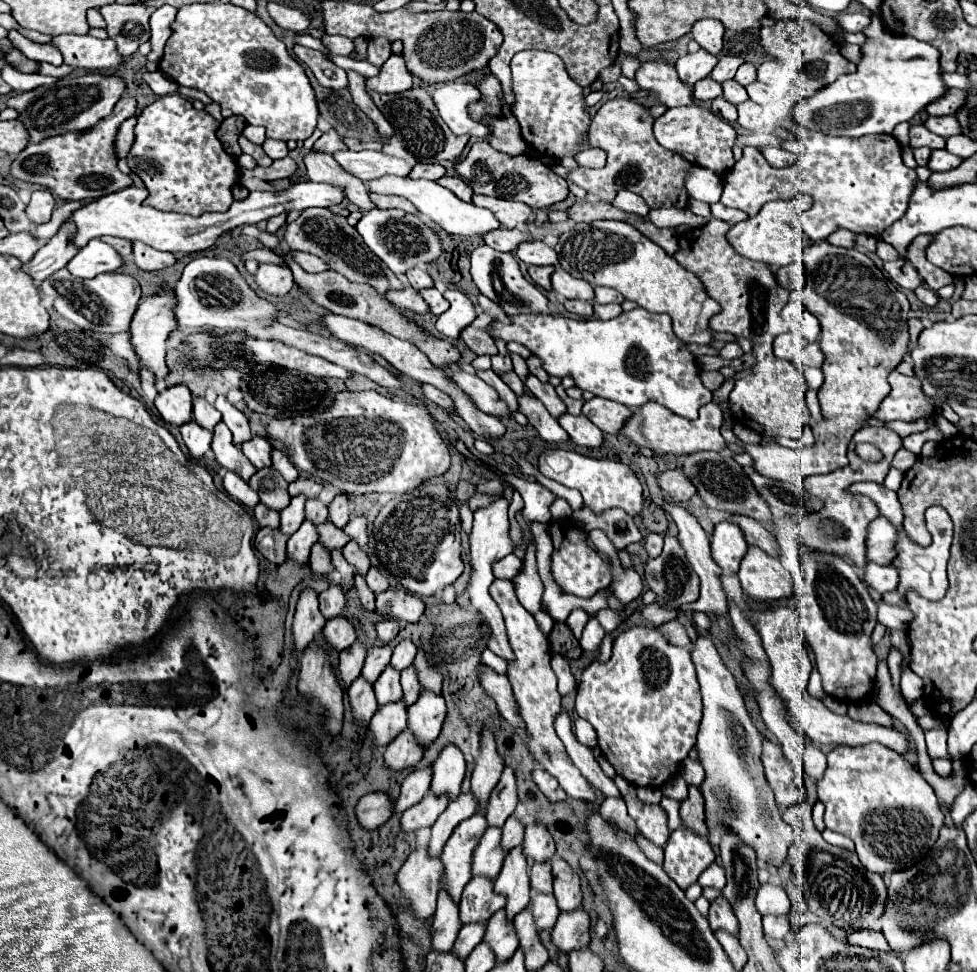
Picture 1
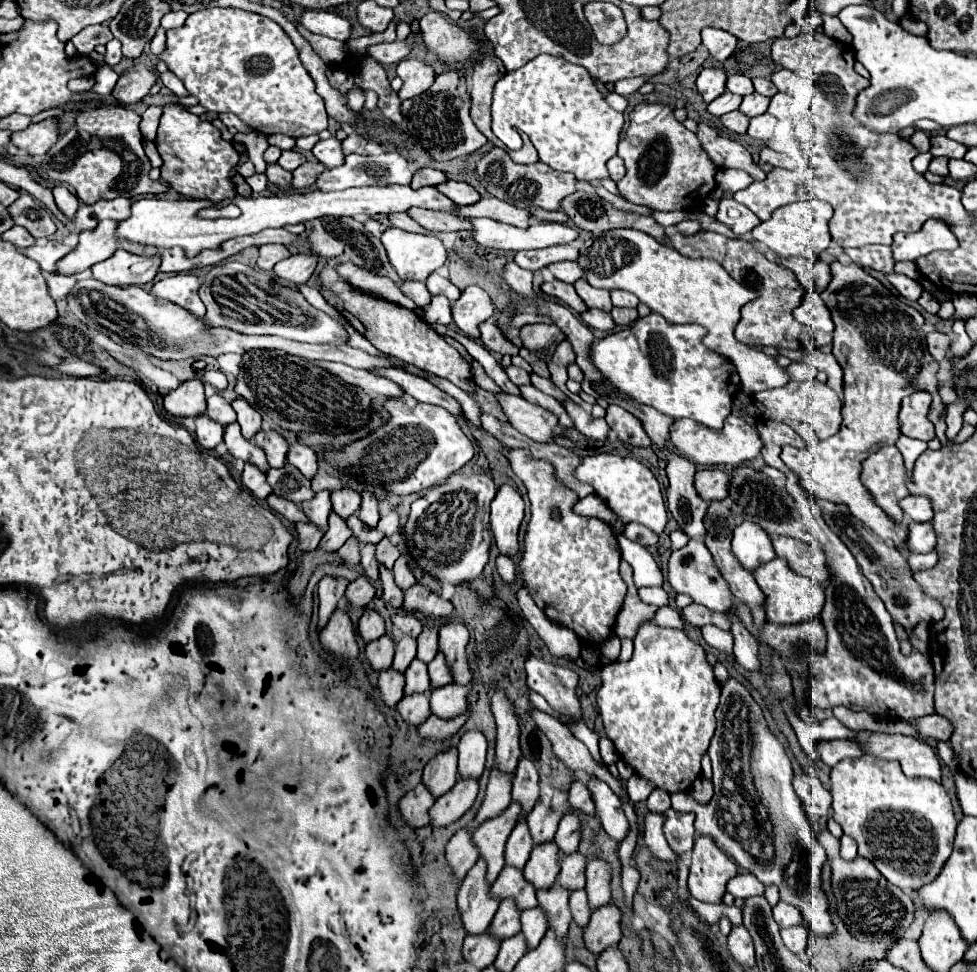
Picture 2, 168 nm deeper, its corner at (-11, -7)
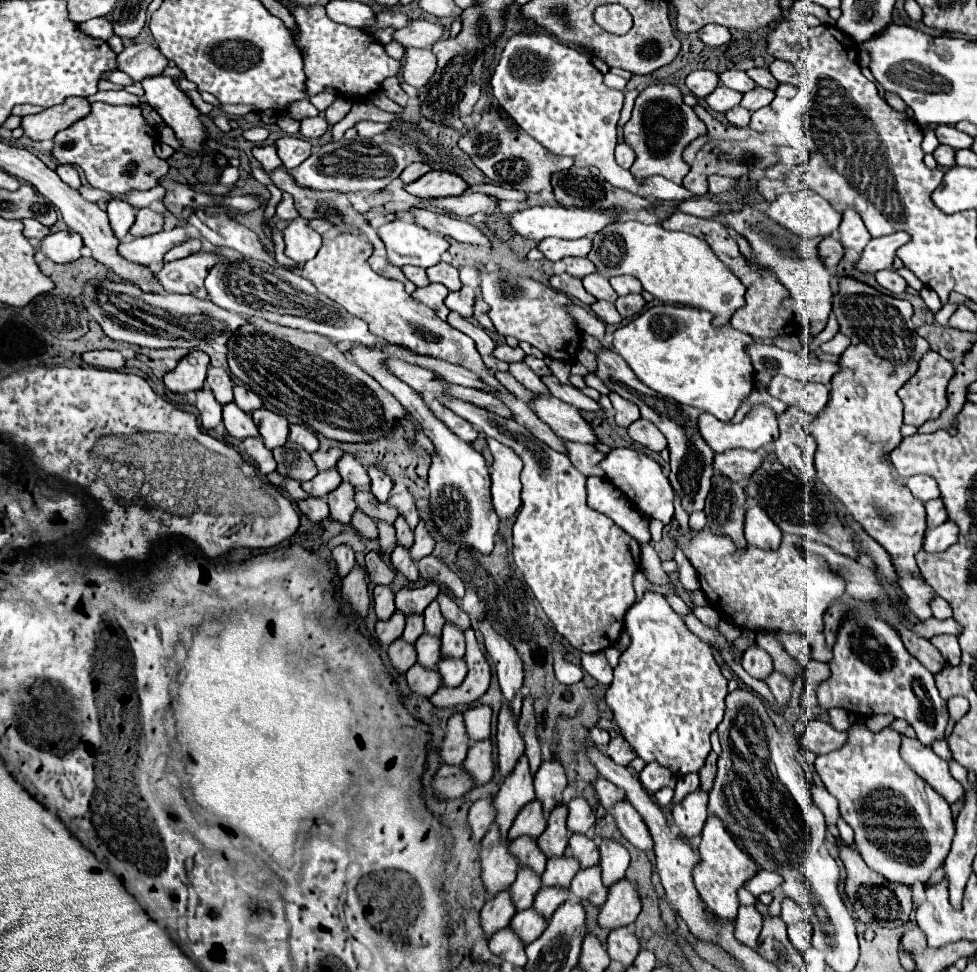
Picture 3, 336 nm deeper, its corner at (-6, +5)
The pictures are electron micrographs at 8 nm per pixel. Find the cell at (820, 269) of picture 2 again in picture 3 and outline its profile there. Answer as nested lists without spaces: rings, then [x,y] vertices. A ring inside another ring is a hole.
[[[823,238],[823,242],[819,244],[817,250],[819,250],[821,262],[823,262],[827,268],[835,266],[835,264],[841,260],[841,256],[843,256],[843,246],[841,246],[839,240],[835,240],[835,238]]]

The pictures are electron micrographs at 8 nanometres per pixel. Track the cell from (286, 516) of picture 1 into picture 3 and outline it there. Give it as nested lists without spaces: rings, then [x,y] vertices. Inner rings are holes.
[[[333,468],[333,470],[327,470],[327,472],[319,472],[313,480],[303,482],[301,488],[303,488],[309,496],[313,496],[313,498],[323,498],[323,496],[327,496],[329,492],[333,492],[333,490],[341,484],[341,480],[339,480],[337,474],[339,474],[339,472],[337,472],[335,468]]]

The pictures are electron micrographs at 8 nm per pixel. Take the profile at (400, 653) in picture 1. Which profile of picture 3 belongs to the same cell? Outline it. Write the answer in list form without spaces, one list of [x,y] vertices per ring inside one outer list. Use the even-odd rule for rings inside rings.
[[[431,602],[425,612],[423,612],[423,618],[425,618],[425,634],[431,634],[431,636],[439,636],[445,620],[439,612],[439,604],[437,602]]]

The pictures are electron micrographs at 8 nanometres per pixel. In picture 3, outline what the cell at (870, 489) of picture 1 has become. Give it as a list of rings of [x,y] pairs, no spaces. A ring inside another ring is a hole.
[[[911,476],[907,478],[905,486],[911,490],[911,494],[921,500],[921,502],[927,502],[927,500],[933,500],[933,498],[939,498],[939,488],[937,488],[937,482],[931,478],[931,476]]]

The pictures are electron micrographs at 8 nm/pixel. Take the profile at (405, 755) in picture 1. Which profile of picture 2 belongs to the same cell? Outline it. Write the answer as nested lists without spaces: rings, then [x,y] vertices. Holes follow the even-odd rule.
[[[466,710],[464,714],[460,714],[456,718],[450,718],[450,720],[444,720],[444,718],[438,718],[438,716],[430,714],[428,720],[424,724],[420,724],[418,732],[424,738],[446,740],[446,738],[450,738],[452,734],[456,734],[462,728],[462,724],[468,720],[468,716],[470,716],[470,710]]]

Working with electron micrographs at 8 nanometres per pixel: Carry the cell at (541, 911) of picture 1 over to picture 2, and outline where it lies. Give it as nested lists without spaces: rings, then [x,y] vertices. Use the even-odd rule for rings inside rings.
[[[576,890],[570,894],[570,910],[572,910],[572,916],[574,916],[574,922],[578,926],[586,926],[590,916],[592,916],[592,910],[588,908],[588,894],[584,890]]]

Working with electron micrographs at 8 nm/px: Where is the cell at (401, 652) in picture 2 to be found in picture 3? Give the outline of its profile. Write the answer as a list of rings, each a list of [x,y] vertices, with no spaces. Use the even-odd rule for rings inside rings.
[[[407,616],[405,632],[401,634],[401,638],[405,642],[411,642],[413,644],[421,634],[423,634],[423,616]]]

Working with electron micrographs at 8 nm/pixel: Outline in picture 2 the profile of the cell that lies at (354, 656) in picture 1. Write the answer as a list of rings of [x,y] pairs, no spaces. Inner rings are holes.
[[[380,636],[380,640],[372,640],[368,642],[366,646],[366,658],[370,660],[372,668],[374,670],[384,670],[384,668],[390,668],[392,666],[392,660],[394,660],[394,640],[392,636]]]

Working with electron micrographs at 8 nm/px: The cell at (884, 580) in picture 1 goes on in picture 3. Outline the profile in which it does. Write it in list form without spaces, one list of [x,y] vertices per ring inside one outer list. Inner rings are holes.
[[[949,522],[927,530],[925,540],[923,540],[923,550],[925,552],[943,552],[947,546],[955,544],[957,532],[959,530],[955,528],[955,524],[949,524]]]

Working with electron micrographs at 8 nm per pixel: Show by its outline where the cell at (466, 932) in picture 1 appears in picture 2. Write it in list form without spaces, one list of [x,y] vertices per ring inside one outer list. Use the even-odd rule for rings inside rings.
[[[504,898],[492,924],[490,924],[490,930],[496,938],[504,940],[504,938],[510,938],[514,934],[520,932],[520,908],[516,908],[516,902]]]

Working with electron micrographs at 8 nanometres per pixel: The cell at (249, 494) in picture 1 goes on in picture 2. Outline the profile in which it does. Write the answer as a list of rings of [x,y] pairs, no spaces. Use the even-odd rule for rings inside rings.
[[[246,464],[242,472],[242,486],[248,488],[258,500],[264,500],[268,494],[272,494],[272,488],[266,482],[266,472],[260,472],[254,464]]]

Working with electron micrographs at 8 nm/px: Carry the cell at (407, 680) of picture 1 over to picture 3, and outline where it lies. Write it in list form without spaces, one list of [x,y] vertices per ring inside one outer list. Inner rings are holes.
[[[445,624],[441,634],[441,658],[463,658],[463,644],[463,632],[453,624]]]

